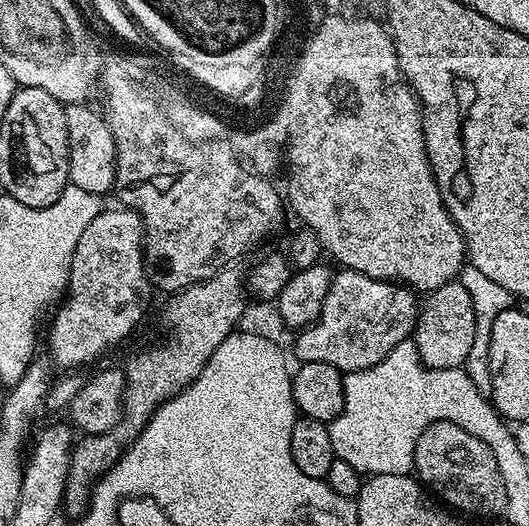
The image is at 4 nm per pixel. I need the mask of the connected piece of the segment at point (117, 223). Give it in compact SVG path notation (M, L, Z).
M120 205L114 211L102 209L99 217L83 229L83 237L79 237L79 245L75 245L75 257L71 257L71 273L69 274L69 290L60 300L61 308L49 327L49 351L52 362L61 369L81 369L84 363L93 363L104 351L121 343L141 323L145 310L149 307L149 291L151 284L145 272L145 233L137 212Z

